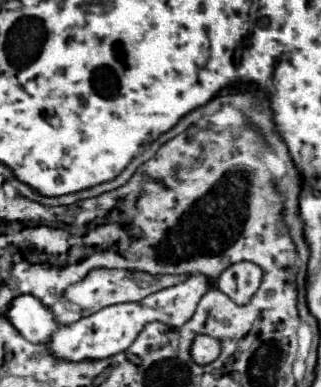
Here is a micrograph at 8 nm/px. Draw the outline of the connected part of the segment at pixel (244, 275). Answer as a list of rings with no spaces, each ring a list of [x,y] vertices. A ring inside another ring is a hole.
[[[237,262],[229,266],[217,280],[217,288],[237,304],[247,304],[261,284],[263,270],[253,262]]]

